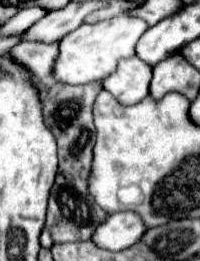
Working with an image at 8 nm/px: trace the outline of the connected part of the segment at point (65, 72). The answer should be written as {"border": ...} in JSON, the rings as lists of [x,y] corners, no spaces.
{"border":[[[111,17],[99,23],[83,23],[59,41],[59,53],[53,63],[53,79],[69,85],[85,85],[105,79],[121,59],[135,55],[135,43],[149,25],[139,17]]]}

